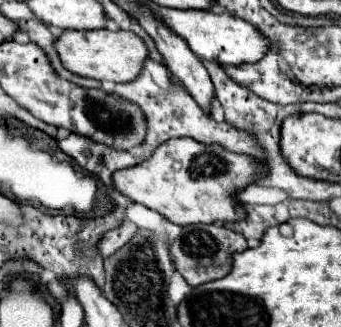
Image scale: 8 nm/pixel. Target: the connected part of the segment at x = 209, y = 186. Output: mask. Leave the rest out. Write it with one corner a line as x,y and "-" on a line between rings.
179,137
161,143
143,163
115,171
113,187
131,201
161,213
167,221
177,225
237,221
243,217
243,209
235,205
231,195
233,189
255,183
259,171
253,171
253,163
257,161
249,155
229,153
219,145
203,145

